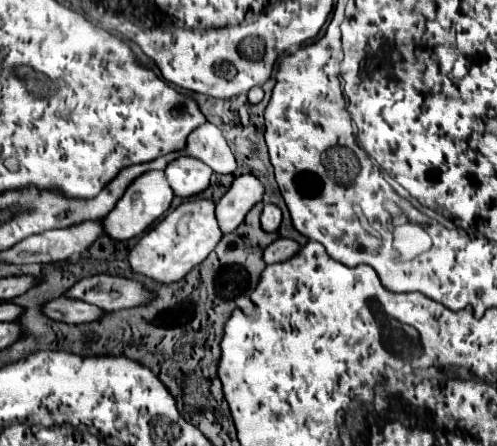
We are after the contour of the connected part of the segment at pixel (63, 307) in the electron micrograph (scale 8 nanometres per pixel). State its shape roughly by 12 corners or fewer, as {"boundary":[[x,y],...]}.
{"boundary":[[58,297],[44,305],[48,317],[76,325],[104,313],[84,301]]}

